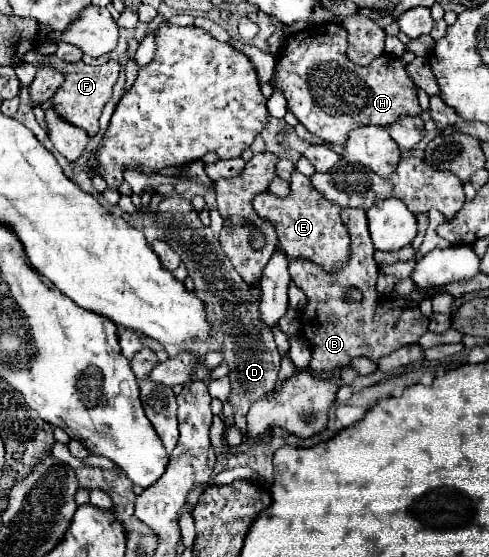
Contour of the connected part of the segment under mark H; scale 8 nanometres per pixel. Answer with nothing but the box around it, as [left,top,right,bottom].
[274,22,418,146]

